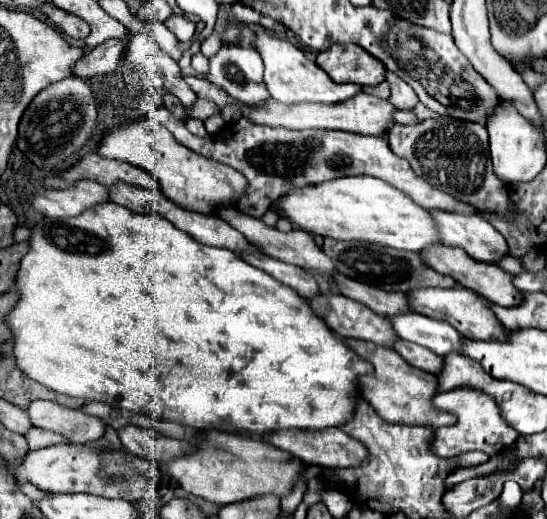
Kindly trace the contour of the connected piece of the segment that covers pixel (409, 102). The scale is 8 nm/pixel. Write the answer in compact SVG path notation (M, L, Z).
M386 73L386 81L390 83L390 103L400 109L400 111L410 111L416 103L418 103L418 95L414 93L414 89L410 89L410 85L406 85L400 77L394 77L394 73Z

